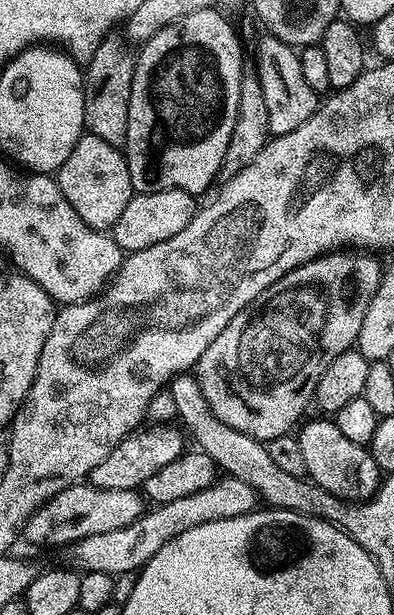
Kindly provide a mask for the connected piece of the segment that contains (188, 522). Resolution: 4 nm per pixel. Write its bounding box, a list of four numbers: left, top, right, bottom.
[74,475,258,578]

